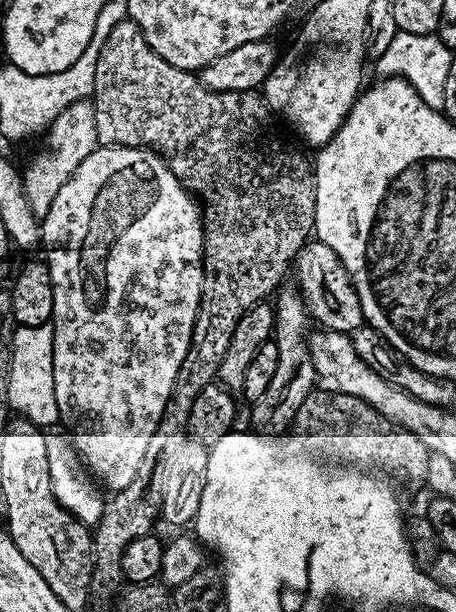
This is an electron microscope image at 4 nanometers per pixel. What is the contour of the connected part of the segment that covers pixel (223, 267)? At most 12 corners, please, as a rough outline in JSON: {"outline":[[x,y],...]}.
{"outline":[[110,30],[99,143],[146,147],[201,204],[191,344],[91,582],[152,534],[237,321],[315,230],[309,159],[258,90],[214,91]]}

